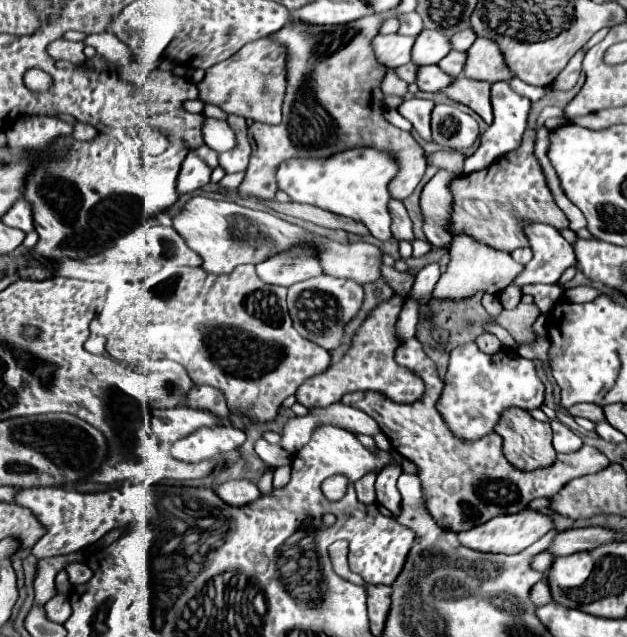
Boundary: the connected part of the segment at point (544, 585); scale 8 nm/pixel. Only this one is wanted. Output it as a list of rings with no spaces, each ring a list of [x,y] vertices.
[[[544,578],[538,584],[534,584],[534,588],[530,590],[530,598],[532,598],[532,604],[536,604],[536,606],[544,606],[552,600],[550,590],[548,590],[548,582]]]

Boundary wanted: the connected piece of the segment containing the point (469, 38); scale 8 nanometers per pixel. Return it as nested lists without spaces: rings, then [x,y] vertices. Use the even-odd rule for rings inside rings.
[[[468,28],[468,30],[462,30],[462,32],[456,32],[452,38],[450,38],[450,44],[454,50],[468,50],[476,40],[476,34]]]

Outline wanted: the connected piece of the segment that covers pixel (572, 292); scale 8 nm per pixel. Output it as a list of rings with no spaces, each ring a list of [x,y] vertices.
[[[576,286],[564,292],[564,298],[570,302],[590,302],[594,298],[600,296],[600,290],[592,288],[592,286]]]

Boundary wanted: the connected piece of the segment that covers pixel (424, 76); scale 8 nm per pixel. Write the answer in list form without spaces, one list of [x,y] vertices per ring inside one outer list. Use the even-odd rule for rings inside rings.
[[[420,66],[418,68],[416,84],[423,92],[436,93],[450,84],[452,76],[444,74],[438,66]]]

